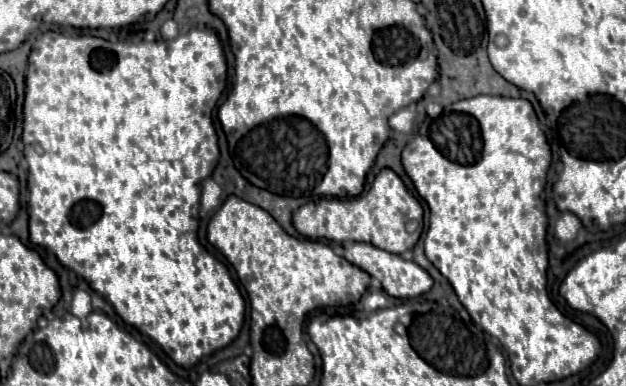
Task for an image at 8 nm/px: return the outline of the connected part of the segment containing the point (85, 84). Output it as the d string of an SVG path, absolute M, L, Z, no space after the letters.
M192 27L188 33L178 35L170 41L152 41L152 43L124 43L124 41L106 41L92 35L68 37L62 33L44 33L32 47L30 65L26 73L26 101L24 101L24 133L22 141L26 145L24 157L30 167L28 189L30 189L30 241L54 251L58 261L74 269L84 277L94 291L104 295L116 309L116 313L148 337L152 337L174 363L182 367L196 365L204 355L210 355L216 347L222 349L230 345L244 323L244 299L230 277L228 267L206 251L198 243L198 209L202 181L208 179L220 159L218 133L214 129L212 111L226 87L226 57L220 45L216 29Z

